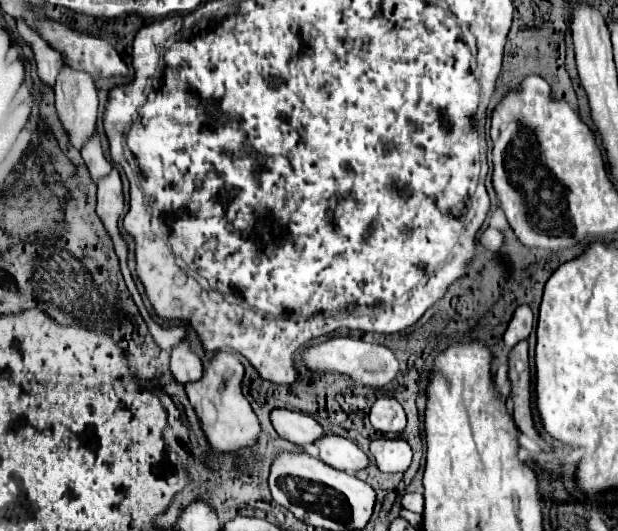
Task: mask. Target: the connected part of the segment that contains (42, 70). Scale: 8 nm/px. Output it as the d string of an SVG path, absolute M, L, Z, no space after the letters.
M17 18L17 30L19 30L21 38L33 48L35 62L37 62L37 74L41 76L43 82L53 86L55 78L59 74L59 68L63 64L61 62L61 54L47 40L43 40L41 34L27 24L27 20Z

